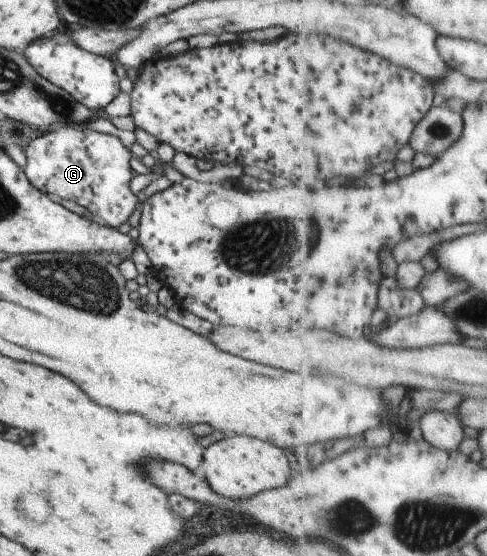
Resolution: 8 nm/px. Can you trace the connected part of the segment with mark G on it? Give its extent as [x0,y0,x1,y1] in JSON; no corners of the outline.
[23,125,137,228]

